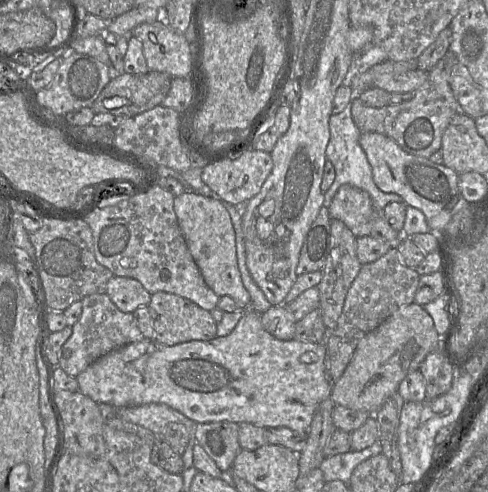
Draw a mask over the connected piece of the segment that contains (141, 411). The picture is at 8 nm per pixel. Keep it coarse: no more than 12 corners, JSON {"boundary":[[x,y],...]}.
{"boundary":[[159,403],[127,407],[114,415],[140,425],[161,439],[169,423],[190,435],[182,454],[184,470],[194,466],[197,423]]}

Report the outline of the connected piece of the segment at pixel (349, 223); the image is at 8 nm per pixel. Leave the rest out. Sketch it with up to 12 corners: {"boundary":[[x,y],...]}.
{"boundary":[[339,187],[328,207],[356,238],[370,235],[377,213],[369,194]]}

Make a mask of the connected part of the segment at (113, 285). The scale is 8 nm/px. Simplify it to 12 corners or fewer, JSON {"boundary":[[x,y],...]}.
{"boundary":[[113,276],[105,292],[117,308],[134,313],[151,294],[133,278]]}

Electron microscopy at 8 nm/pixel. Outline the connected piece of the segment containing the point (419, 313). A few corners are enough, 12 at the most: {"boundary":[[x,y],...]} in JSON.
{"boundary":[[423,306],[399,307],[359,341],[335,406],[375,414],[439,349]]}

